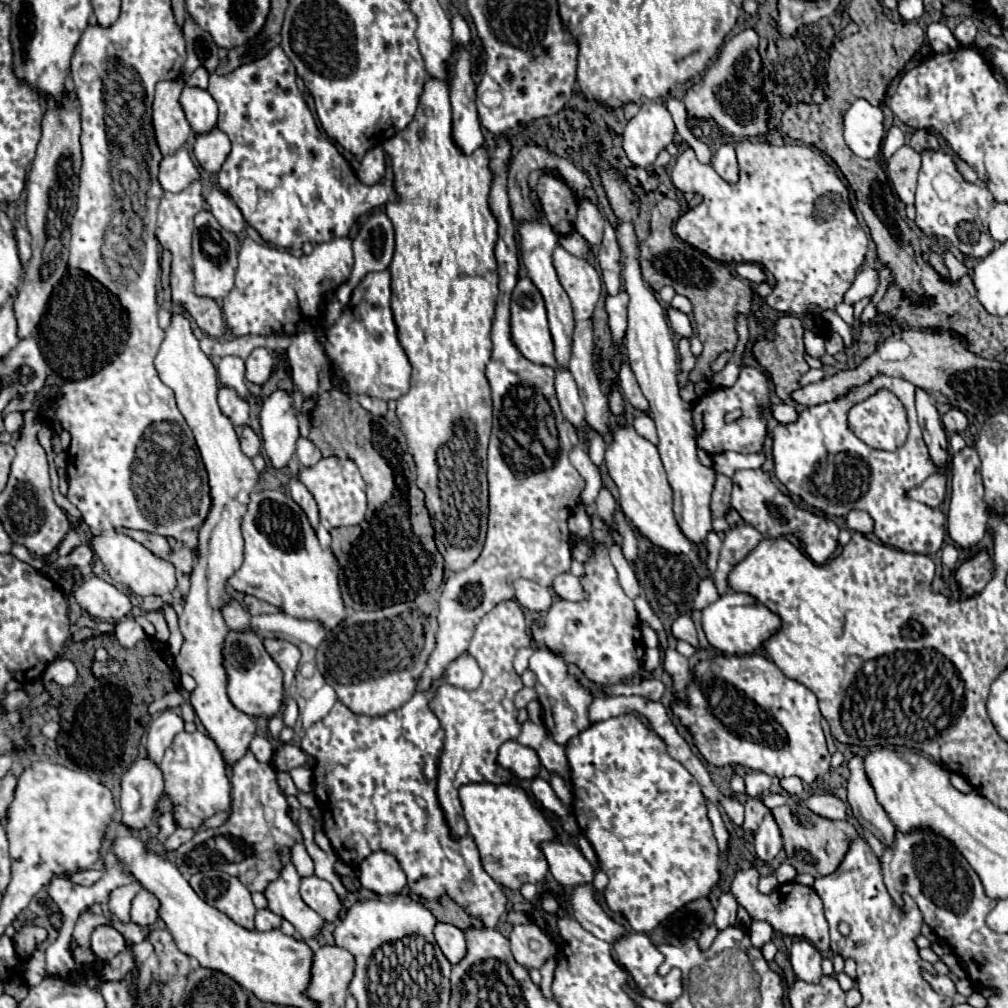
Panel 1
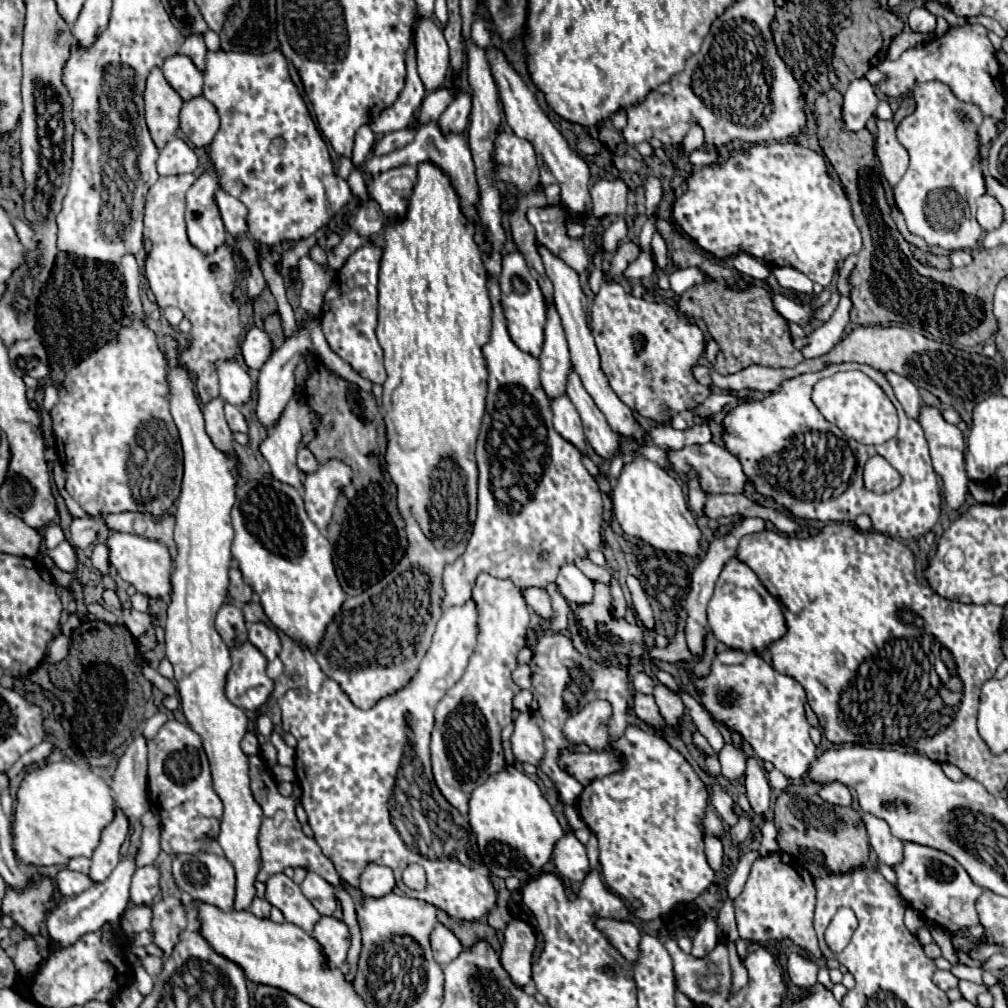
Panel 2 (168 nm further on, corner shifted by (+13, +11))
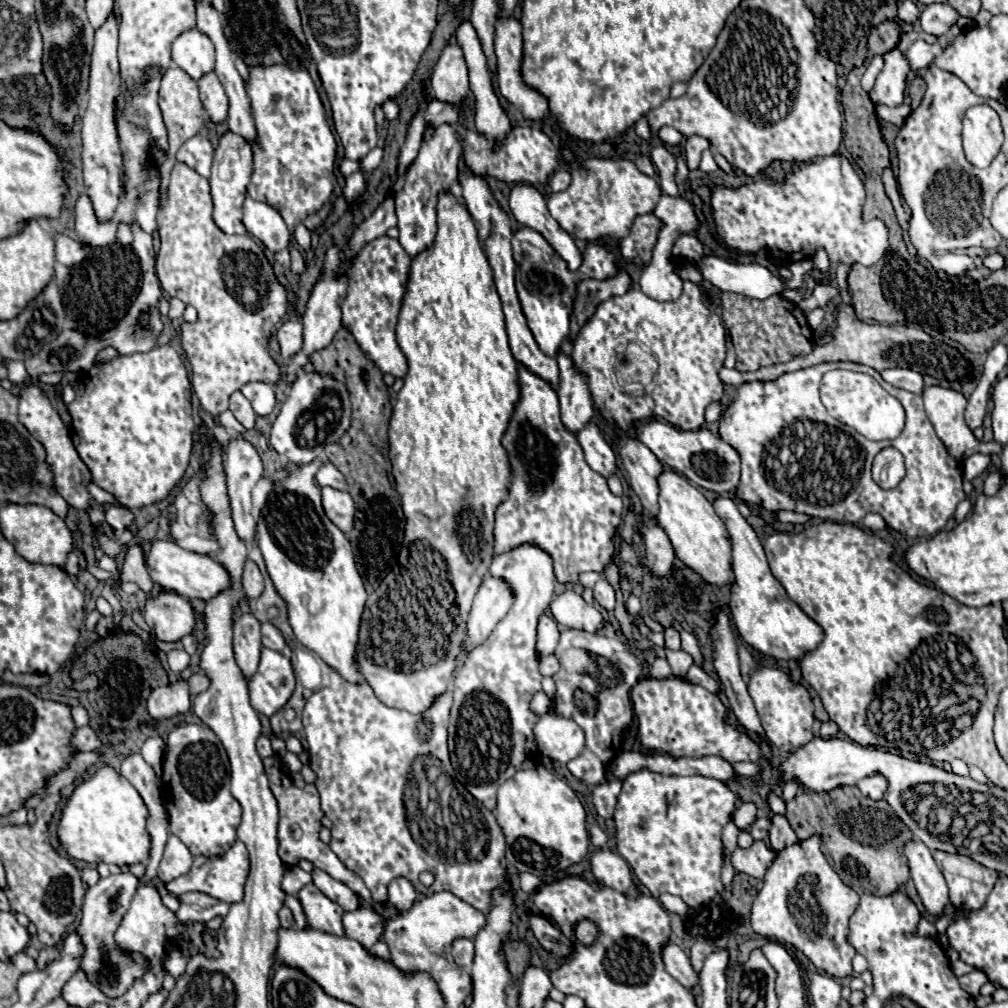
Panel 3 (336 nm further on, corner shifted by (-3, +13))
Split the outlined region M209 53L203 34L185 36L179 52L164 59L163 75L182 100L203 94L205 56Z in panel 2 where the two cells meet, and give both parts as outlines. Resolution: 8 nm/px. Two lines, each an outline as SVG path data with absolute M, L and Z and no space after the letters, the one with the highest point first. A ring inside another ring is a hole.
M203 34L185 36L185 41L181 44L179 53L187 55L200 71L205 71L205 56L209 51L205 45Z
M177 52L164 59L161 68L166 81L182 100L203 94L203 72L187 55Z

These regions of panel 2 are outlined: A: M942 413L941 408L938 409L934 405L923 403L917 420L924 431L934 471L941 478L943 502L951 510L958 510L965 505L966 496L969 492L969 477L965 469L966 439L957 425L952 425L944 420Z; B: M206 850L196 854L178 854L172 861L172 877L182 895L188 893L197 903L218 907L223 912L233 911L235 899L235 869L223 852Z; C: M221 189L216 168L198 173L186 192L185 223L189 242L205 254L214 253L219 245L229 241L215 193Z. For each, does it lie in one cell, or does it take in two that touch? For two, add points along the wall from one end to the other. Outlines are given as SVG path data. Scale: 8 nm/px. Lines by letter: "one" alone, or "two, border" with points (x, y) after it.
A: one
B: one
C: one

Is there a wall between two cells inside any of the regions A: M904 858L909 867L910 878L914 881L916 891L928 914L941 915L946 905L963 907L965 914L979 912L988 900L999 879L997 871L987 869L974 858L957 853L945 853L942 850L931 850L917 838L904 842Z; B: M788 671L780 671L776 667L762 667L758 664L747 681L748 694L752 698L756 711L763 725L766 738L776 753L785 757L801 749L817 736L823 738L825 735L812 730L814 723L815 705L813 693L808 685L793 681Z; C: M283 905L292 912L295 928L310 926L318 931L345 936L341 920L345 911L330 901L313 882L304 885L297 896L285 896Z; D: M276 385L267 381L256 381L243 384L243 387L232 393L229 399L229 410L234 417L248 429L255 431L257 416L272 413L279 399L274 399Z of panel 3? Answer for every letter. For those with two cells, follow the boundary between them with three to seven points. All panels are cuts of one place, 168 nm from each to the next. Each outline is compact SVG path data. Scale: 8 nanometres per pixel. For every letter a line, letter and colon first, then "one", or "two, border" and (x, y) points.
A: two, border (931, 850), (931, 857), (945, 880), (950, 903)
B: one
C: two, border (297, 896), (296, 898), (301, 904), (307, 925)
D: two, border (239, 391), (250, 403), (257, 415)

